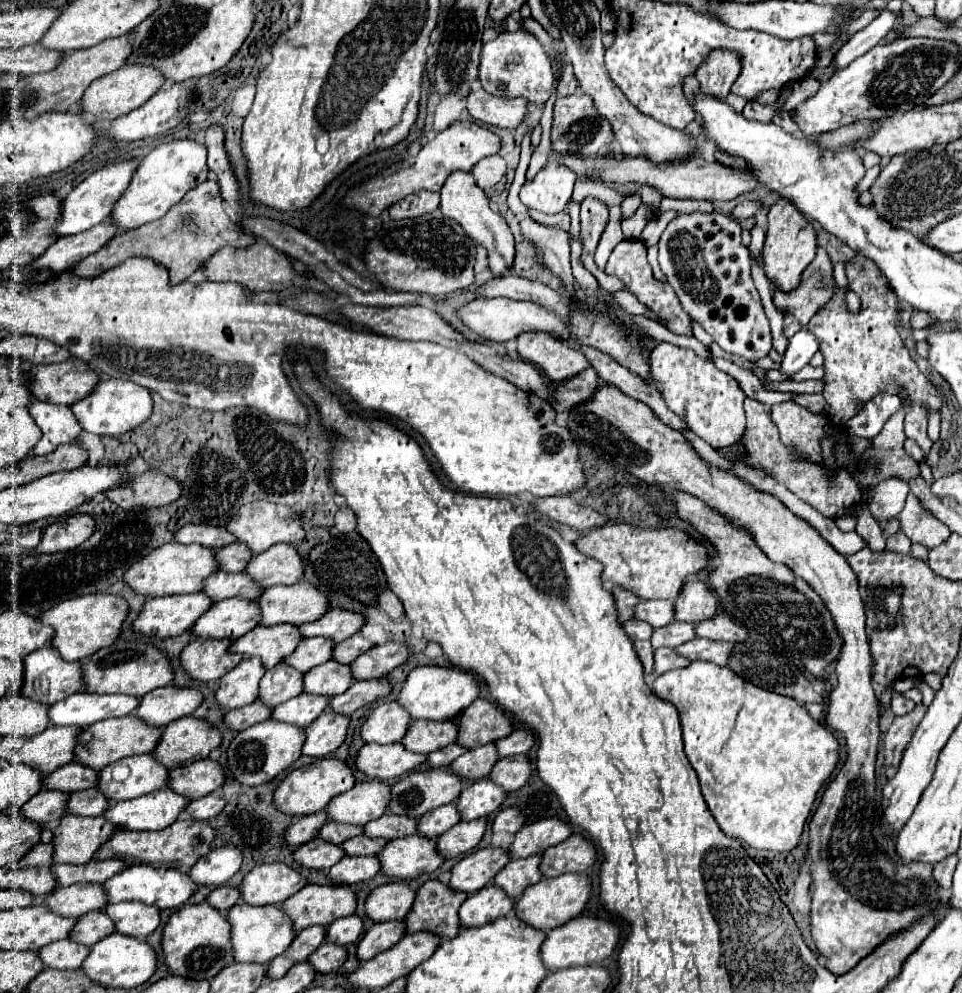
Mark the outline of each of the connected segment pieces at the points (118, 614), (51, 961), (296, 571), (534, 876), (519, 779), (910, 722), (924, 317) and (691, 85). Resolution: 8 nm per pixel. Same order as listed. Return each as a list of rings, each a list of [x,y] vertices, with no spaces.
[[[86,595],[76,599],[66,599],[52,607],[50,611],[42,613],[42,623],[48,623],[56,629],[56,635],[52,639],[52,647],[60,651],[64,661],[80,661],[84,657],[94,655],[98,649],[108,647],[116,643],[116,639],[122,633],[122,623],[128,615],[128,603],[126,599],[120,599],[116,595]]]
[[[64,939],[64,941],[50,943],[48,947],[42,947],[38,953],[46,967],[78,969],[78,967],[82,967],[84,959],[88,957],[88,951],[90,951],[88,947],[84,947],[72,939]]]
[[[280,543],[256,555],[248,563],[246,573],[250,573],[262,587],[292,585],[304,575],[304,559],[300,557],[296,545]]]
[[[532,855],[528,859],[512,859],[494,877],[494,883],[498,887],[502,887],[508,897],[518,899],[526,887],[536,885],[542,879],[540,863],[542,863],[542,855]]]
[[[514,755],[500,759],[492,769],[490,779],[496,781],[506,791],[516,791],[526,785],[530,775],[532,775],[532,765],[528,755]]]
[[[916,705],[912,713],[906,713],[902,717],[896,717],[890,725],[888,733],[884,735],[884,765],[898,765],[902,759],[902,753],[906,745],[910,743],[914,729],[922,721],[926,713],[924,705]]]
[[[916,310],[910,320],[910,325],[913,329],[922,329],[929,325],[930,315],[925,311]]]
[[[694,75],[687,76],[683,81],[683,91],[688,100],[689,105],[693,109],[694,97],[699,91],[699,82]]]

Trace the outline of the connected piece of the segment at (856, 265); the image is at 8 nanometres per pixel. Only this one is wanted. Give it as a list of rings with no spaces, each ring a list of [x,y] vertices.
[[[856,255],[850,263],[846,263],[848,291],[854,291],[862,305],[858,313],[850,313],[846,309],[846,289],[836,287],[832,299],[816,311],[816,315],[808,323],[808,331],[812,331],[820,341],[820,351],[824,355],[824,399],[830,405],[830,419],[836,425],[844,425],[858,413],[858,405],[870,401],[876,391],[898,393],[898,387],[906,387],[910,395],[910,411],[906,413],[904,427],[906,437],[914,439],[924,453],[930,453],[932,441],[926,435],[928,427],[928,411],[938,411],[942,405],[942,395],[938,389],[918,371],[916,363],[908,355],[898,331],[896,331],[896,315],[898,315],[898,297],[888,287],[886,277],[876,269],[870,259]]]

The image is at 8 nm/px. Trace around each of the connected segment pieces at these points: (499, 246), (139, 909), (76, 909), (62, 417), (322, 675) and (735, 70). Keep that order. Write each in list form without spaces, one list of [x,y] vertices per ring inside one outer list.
[[[456,171],[448,175],[444,187],[440,189],[442,201],[440,201],[440,211],[444,217],[450,217],[462,225],[462,229],[472,237],[476,243],[486,247],[488,251],[488,263],[494,275],[502,275],[504,271],[510,271],[512,261],[514,261],[514,237],[506,225],[506,221],[490,209],[490,201],[484,195],[484,191],[476,185],[472,173],[466,171]]]
[[[124,901],[108,905],[106,913],[116,923],[118,933],[136,937],[140,941],[146,939],[160,925],[160,909],[140,901]]]
[[[76,883],[64,889],[56,889],[44,901],[44,905],[54,913],[78,919],[90,911],[104,911],[108,897],[104,895],[102,883]]]
[[[32,399],[28,411],[42,431],[42,439],[36,443],[34,455],[48,455],[58,445],[72,443],[82,433],[82,427],[68,405],[52,405]]]
[[[328,661],[314,669],[310,669],[304,675],[304,691],[316,693],[316,695],[340,695],[354,683],[354,675],[350,671],[350,665]]]
[[[716,49],[712,51],[704,63],[696,69],[696,77],[700,81],[700,91],[716,95],[724,99],[730,93],[732,83],[740,75],[740,55],[736,51]]]

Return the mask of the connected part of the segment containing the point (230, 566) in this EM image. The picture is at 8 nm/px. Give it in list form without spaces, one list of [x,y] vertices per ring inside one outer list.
[[[232,543],[218,551],[218,563],[222,571],[244,571],[248,559],[252,559],[252,551],[244,547],[244,543]]]

